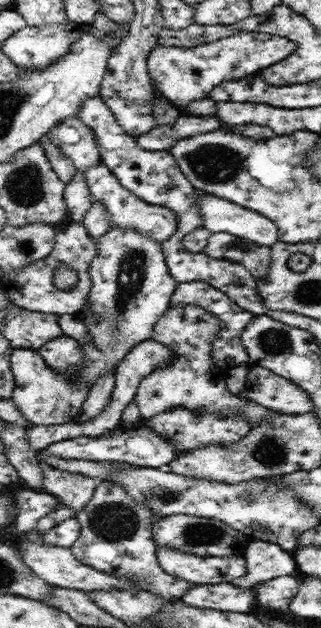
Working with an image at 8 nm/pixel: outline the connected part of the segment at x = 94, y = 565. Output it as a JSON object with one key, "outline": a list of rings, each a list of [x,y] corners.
{"outline":[[[103,480],[93,499],[76,517],[83,524],[83,531],[80,540],[70,549],[87,567],[169,602],[183,600],[187,592],[198,587],[199,584],[171,575],[159,565],[151,528],[153,517],[146,509],[135,505],[121,487]]]}

